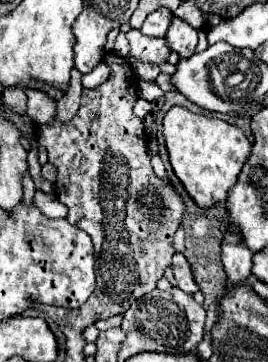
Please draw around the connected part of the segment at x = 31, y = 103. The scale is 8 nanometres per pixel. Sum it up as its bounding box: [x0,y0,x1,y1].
[18,86,56,124]

